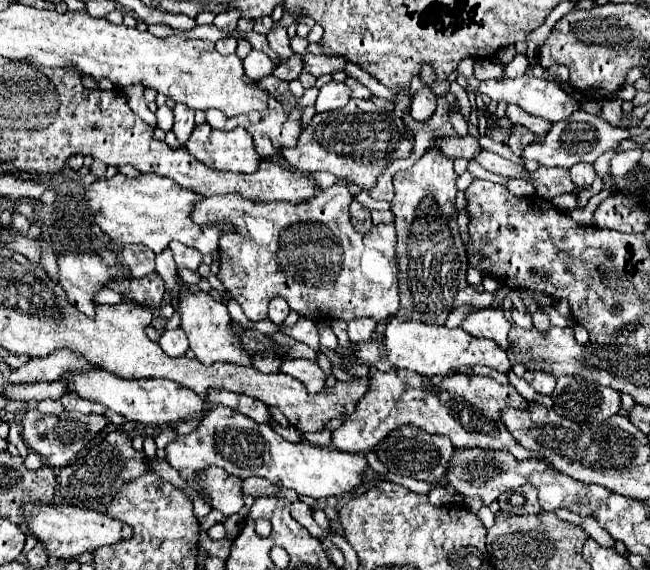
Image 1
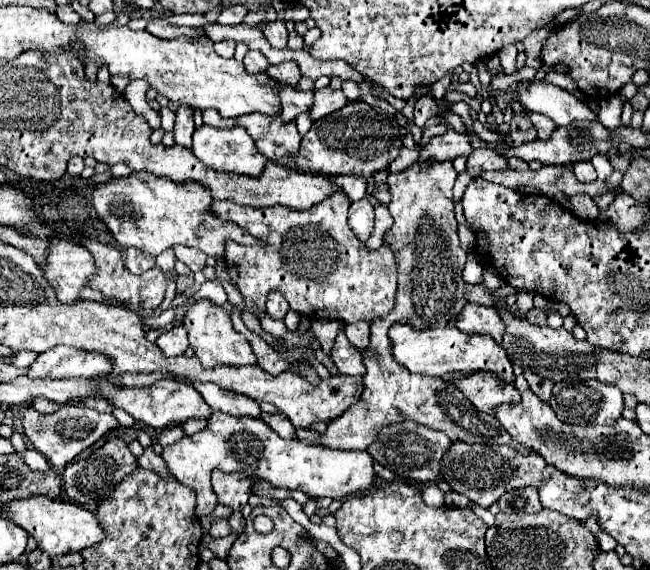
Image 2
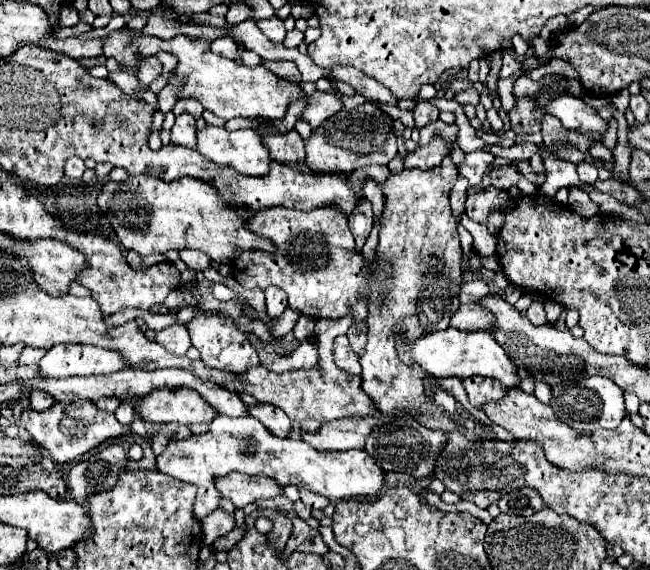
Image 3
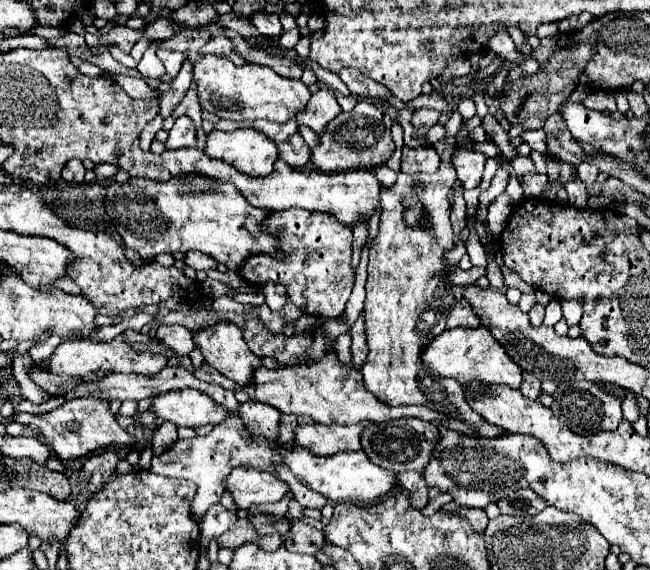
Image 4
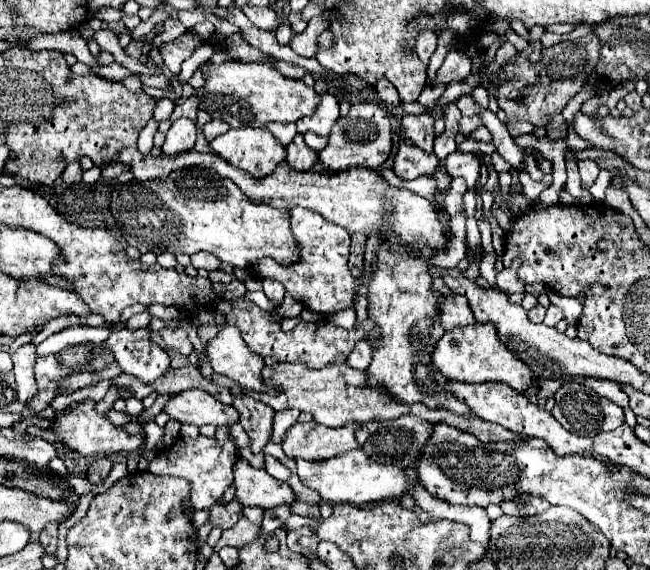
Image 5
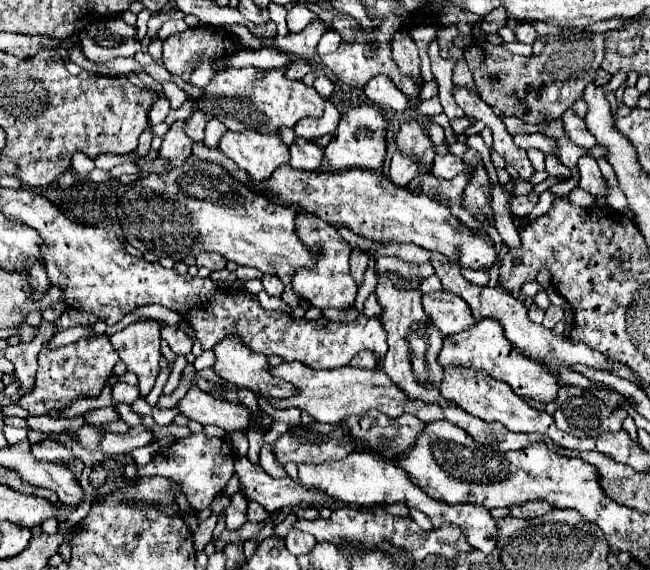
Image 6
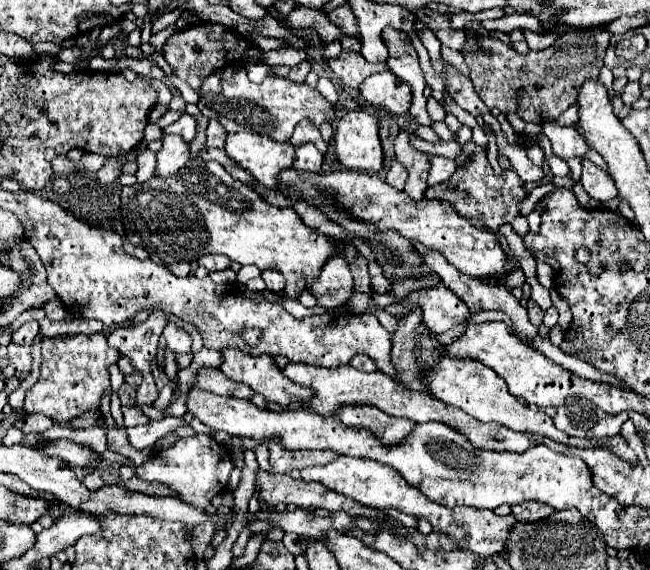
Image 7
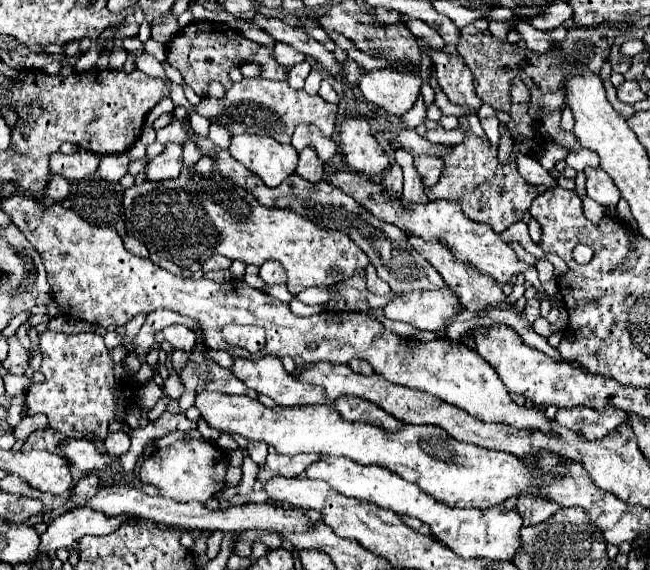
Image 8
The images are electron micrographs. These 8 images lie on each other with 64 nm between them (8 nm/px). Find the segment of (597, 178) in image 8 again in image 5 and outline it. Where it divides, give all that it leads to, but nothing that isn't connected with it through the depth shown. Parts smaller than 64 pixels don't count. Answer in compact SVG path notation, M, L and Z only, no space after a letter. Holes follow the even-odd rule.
M582 160L582 162L578 162L578 168L580 168L580 178L582 178L582 188L588 190L594 184L600 168L594 160Z

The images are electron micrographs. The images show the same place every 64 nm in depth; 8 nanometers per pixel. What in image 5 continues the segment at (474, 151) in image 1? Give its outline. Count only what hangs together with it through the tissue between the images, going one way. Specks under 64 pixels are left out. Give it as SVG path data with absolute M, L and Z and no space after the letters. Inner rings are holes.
M404 142L400 144L398 154L394 156L394 174L402 180L414 180L418 176L428 176L434 174L438 168L438 158L434 152L424 152L416 146L406 146Z

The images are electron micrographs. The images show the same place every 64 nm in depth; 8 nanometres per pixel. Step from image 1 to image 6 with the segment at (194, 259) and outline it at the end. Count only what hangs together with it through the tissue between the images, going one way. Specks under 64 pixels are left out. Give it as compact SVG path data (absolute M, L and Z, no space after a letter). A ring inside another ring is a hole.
M202 252L196 256L196 266L206 266L210 272L222 270L226 266L226 260L224 256L220 254L208 254L208 252Z

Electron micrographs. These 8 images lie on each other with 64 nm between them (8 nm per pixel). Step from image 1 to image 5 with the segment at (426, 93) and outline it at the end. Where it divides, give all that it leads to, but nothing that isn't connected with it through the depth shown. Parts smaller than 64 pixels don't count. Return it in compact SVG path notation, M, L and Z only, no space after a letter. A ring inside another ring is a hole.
M424 112L424 114L418 114L418 116L404 116L402 128L404 128L404 138L410 138L424 152L432 152L434 114Z

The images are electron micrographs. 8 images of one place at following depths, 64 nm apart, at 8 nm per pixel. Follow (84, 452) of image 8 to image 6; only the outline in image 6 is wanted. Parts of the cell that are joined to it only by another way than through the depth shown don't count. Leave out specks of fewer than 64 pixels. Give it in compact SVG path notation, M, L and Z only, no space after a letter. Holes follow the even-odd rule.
M42 440L38 444L32 444L32 456L40 462L54 462L54 460L66 462L74 458L74 454L62 442L56 440Z

